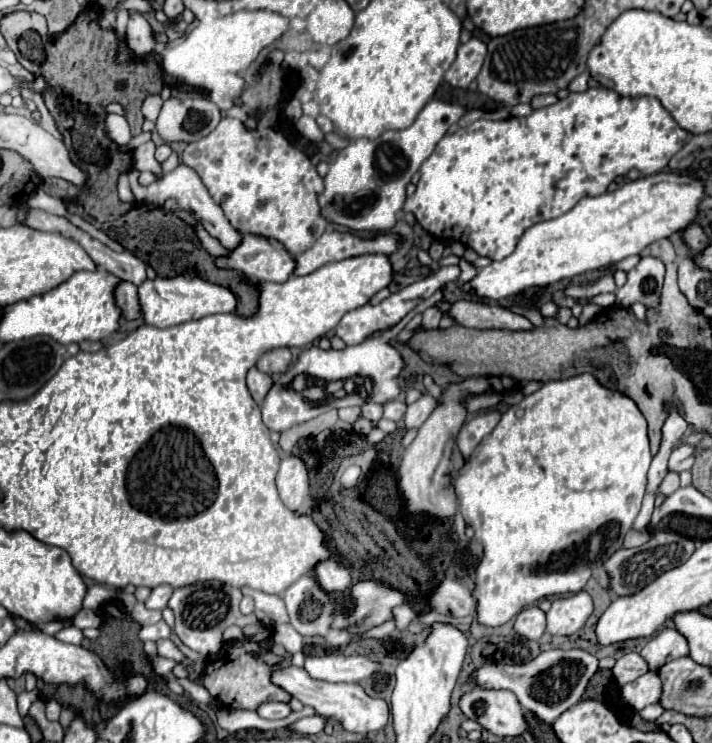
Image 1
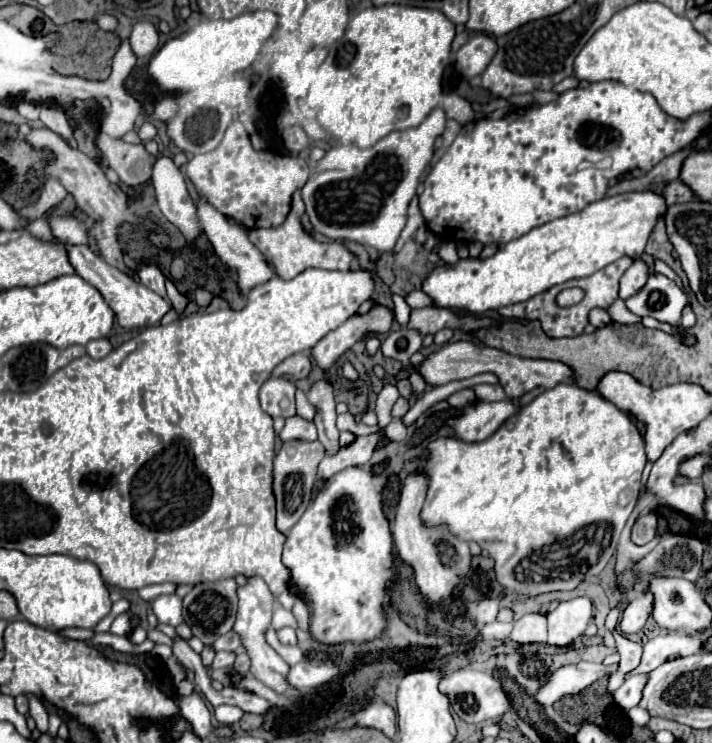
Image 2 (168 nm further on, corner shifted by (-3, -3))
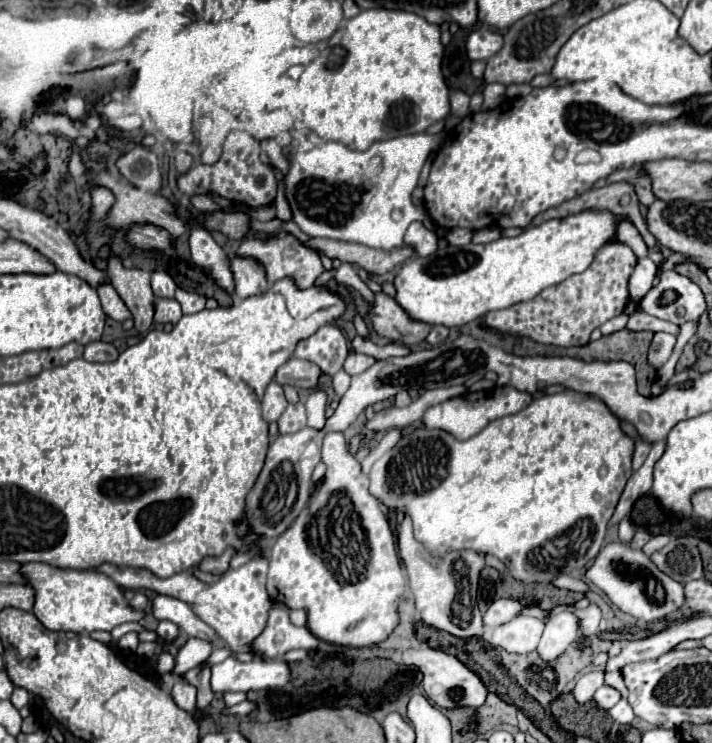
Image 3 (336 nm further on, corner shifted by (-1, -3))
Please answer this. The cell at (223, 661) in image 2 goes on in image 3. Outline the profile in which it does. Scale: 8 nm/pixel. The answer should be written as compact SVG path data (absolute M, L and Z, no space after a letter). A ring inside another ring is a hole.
M188 638L186 646L176 656L174 674L184 674L186 670L202 664L212 654L212 648L214 646L210 642L202 642L200 638Z

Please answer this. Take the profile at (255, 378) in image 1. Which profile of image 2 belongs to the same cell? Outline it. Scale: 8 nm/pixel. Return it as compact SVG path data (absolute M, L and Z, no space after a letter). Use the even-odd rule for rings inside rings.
M268 378L260 388L260 404L262 410L268 412L272 418L292 418L296 416L294 404L296 386L284 378Z

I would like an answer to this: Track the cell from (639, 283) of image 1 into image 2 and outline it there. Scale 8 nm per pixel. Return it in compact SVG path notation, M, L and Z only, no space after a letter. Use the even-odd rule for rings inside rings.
M650 274L644 288L626 300L630 312L652 316L672 326L680 324L682 308L688 304L688 294L662 274Z

